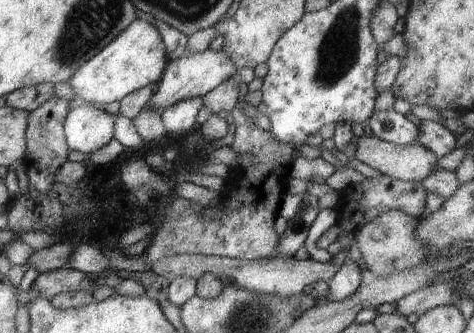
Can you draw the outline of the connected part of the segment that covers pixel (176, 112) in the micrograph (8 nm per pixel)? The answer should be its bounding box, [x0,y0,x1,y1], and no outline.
[161,97,203,135]

